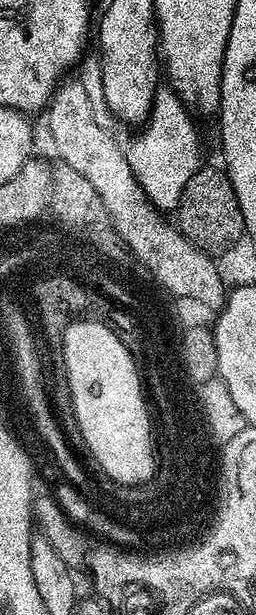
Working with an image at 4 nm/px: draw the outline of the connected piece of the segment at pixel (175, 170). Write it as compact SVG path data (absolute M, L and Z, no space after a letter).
M157 90L152 112L148 114L143 126L137 130L141 131L126 143L124 156L130 169L146 197L161 213L175 212L180 206L182 189L186 189L186 181L190 181L190 177L194 177L194 173L202 166L200 131L196 128L192 115L193 112L185 107L175 91Z

